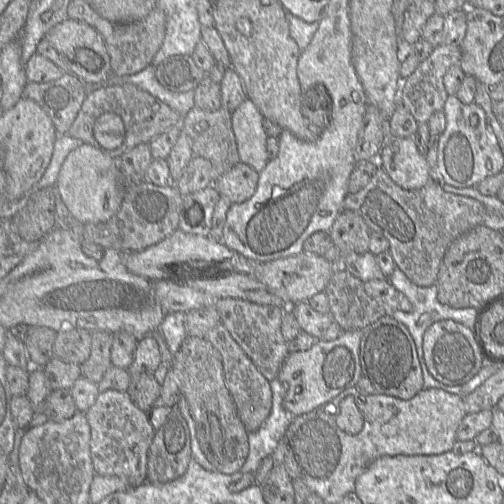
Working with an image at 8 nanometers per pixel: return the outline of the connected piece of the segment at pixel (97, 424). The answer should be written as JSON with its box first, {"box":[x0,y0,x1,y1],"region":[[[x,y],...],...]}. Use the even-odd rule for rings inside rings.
{"box":[85,389,155,488],"region":[[[110,389],[98,395],[85,416],[91,430],[90,454],[95,473],[101,476],[117,476],[125,481],[129,488],[144,484],[147,481],[148,451],[155,434],[148,413],[135,405],[127,391]]]}

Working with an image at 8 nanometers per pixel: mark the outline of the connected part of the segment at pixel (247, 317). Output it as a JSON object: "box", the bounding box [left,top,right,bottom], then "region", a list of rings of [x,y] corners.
{"box":[215,297,289,381],"region":[[[231,297],[218,299],[215,303],[215,308],[220,315],[221,323],[261,374],[268,381],[277,378],[282,364],[289,355],[288,344],[281,332],[285,309],[278,306],[261,305]]]}

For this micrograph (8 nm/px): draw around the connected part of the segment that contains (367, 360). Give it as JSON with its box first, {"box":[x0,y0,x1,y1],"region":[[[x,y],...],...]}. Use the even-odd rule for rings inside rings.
{"box":[360,313,423,400],"region":[[[391,313],[363,329],[360,364],[362,375],[371,381],[375,393],[408,400],[423,389],[423,374],[415,342],[407,327],[394,319]]]}

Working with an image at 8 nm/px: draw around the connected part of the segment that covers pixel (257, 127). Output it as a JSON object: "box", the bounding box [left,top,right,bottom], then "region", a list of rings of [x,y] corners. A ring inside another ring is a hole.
{"box":[232,97,268,173],"region":[[[248,97],[232,112],[232,126],[240,162],[260,173],[267,165],[268,135],[263,127],[264,116]]]}

